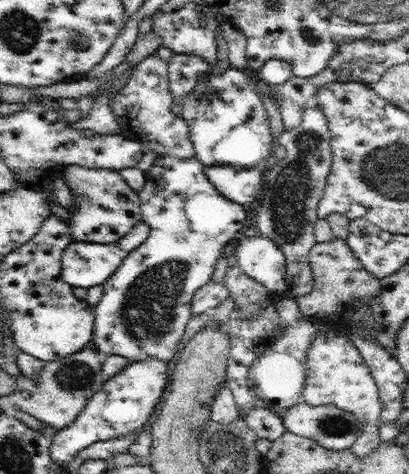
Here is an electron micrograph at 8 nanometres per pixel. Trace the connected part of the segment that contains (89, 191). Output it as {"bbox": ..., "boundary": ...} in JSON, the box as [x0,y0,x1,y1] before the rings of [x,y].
{"bbox":[61,164,143,244],"boundary":[[[80,164],[65,165],[61,174],[75,197],[77,211],[68,211],[73,219],[67,221],[73,241],[113,244],[123,238],[137,222],[143,220],[140,198],[120,171],[112,168],[87,168]]]}

